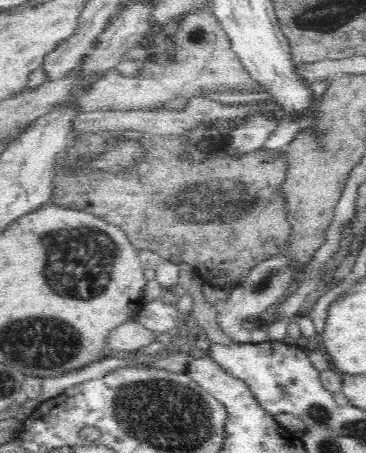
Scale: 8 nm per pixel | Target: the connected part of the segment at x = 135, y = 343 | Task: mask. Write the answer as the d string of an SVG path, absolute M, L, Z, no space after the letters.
M130 319L110 331L106 339L106 350L110 354L127 355L156 341L157 335L135 319Z

